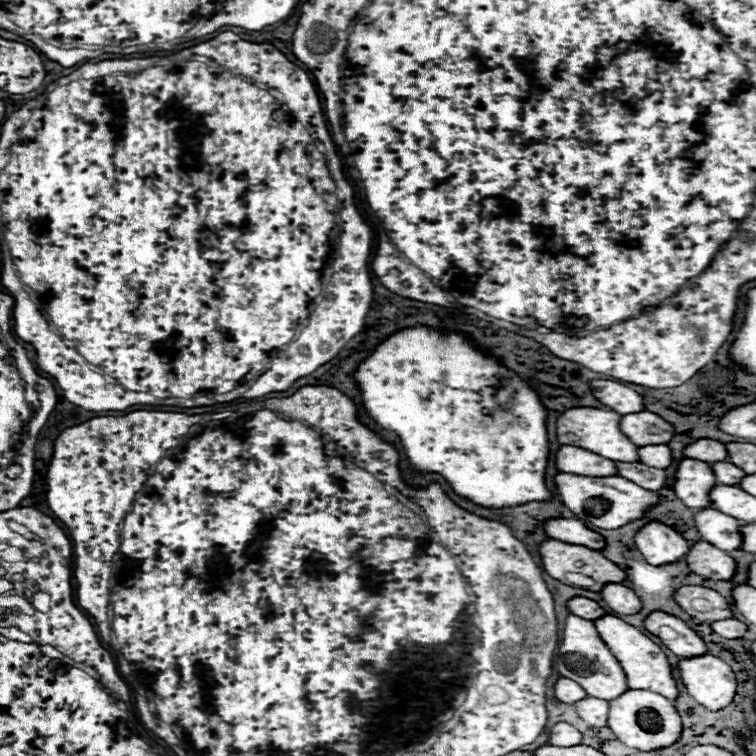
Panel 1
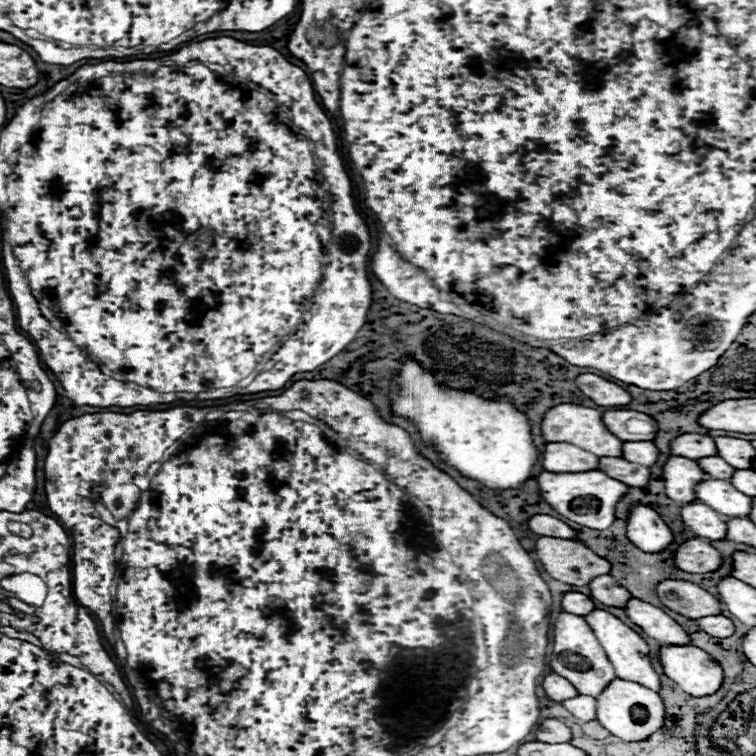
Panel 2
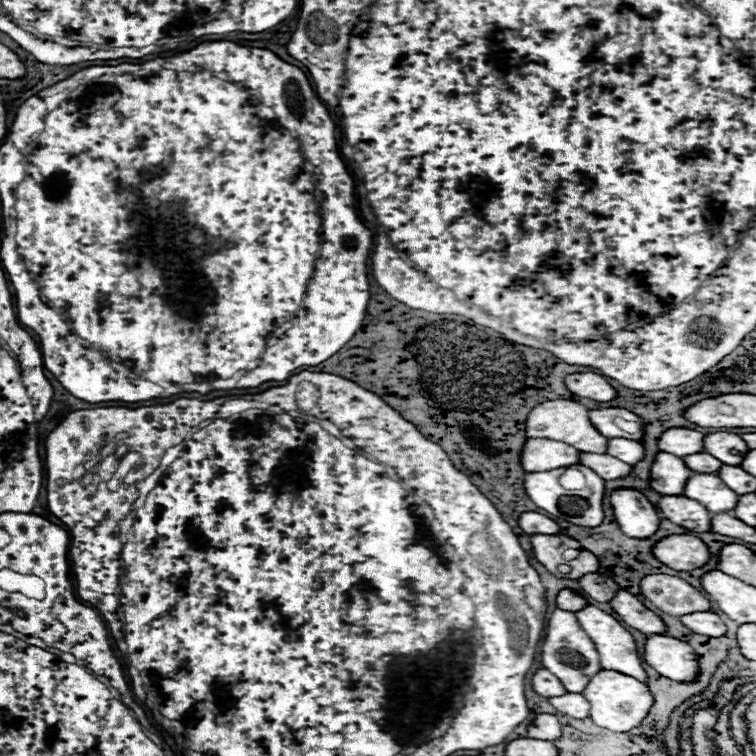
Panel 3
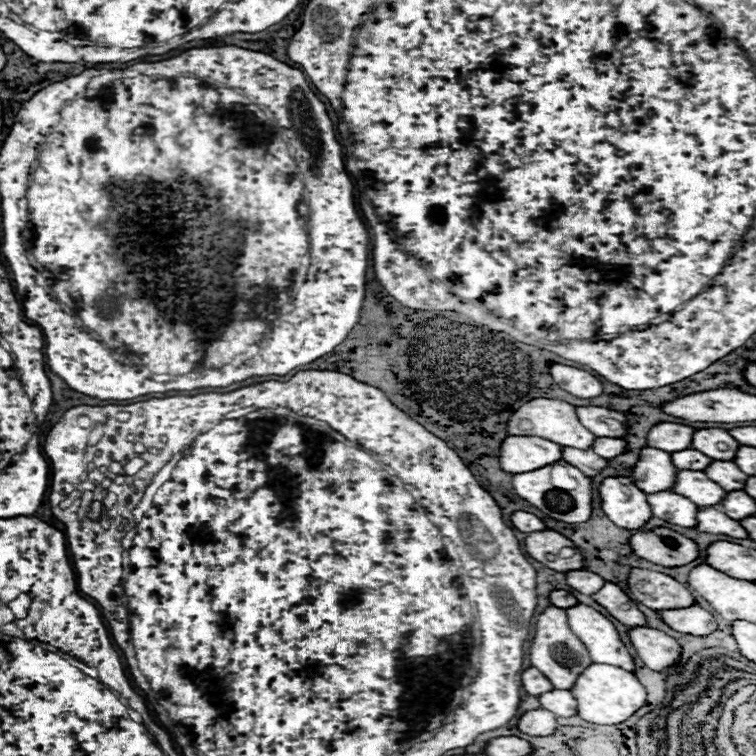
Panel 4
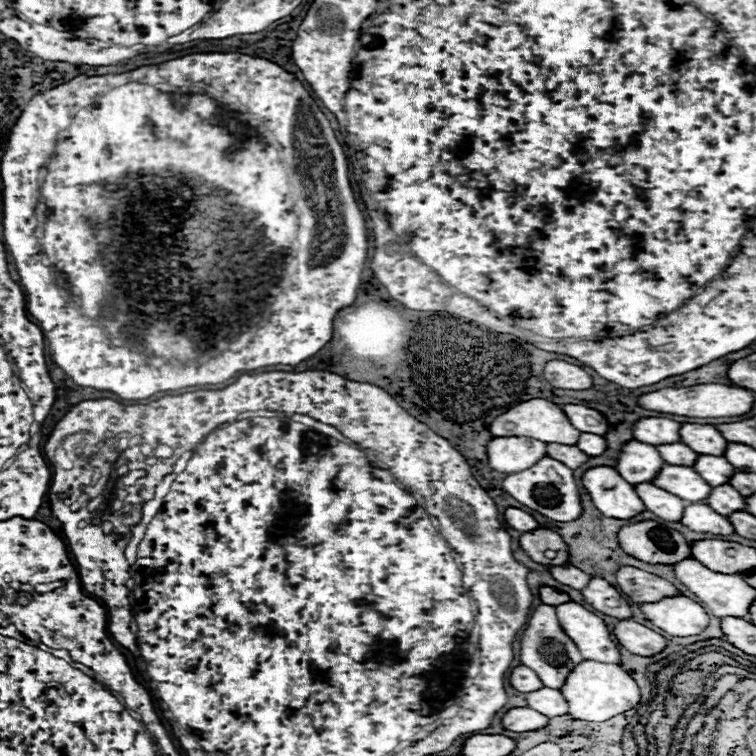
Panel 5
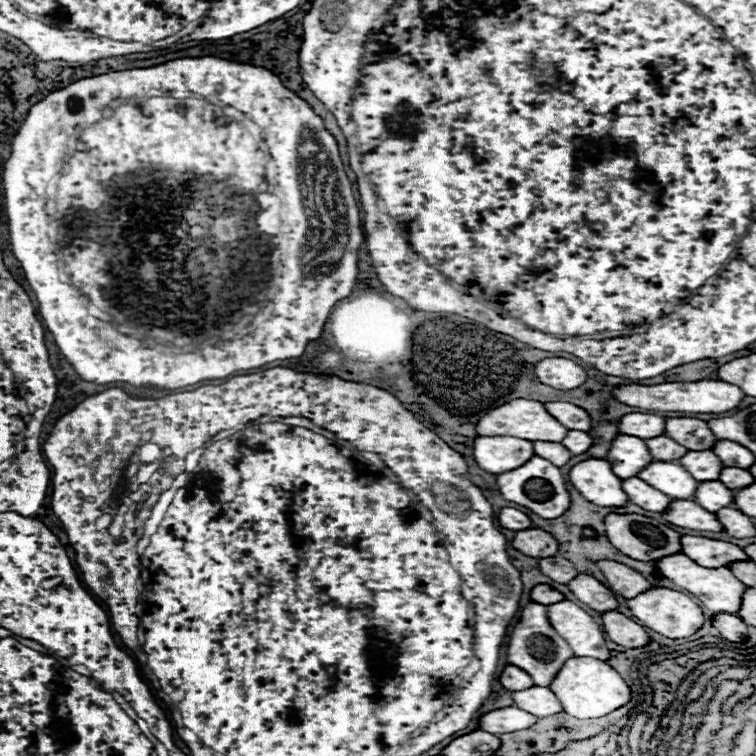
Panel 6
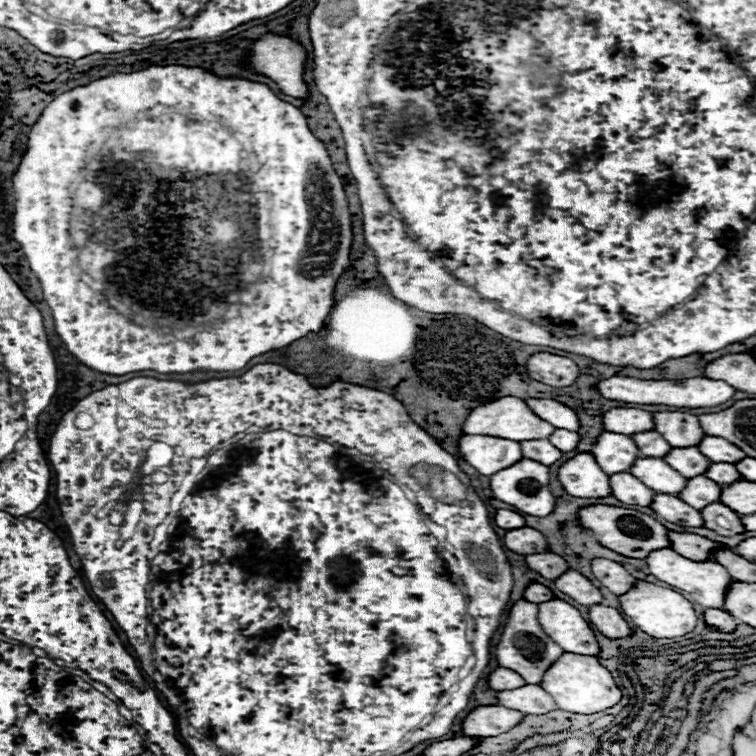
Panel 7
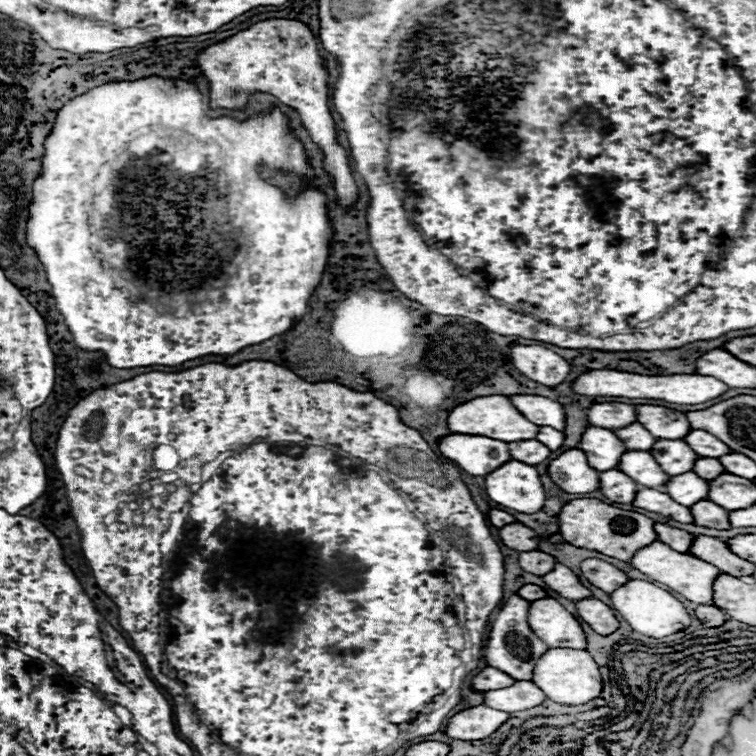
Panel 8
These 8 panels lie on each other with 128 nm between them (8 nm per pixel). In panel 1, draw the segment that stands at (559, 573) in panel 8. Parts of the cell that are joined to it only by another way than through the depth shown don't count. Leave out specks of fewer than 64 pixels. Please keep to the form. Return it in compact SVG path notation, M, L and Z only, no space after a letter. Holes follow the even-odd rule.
M652 612L644 620L644 628L658 636L666 648L670 648L678 658L692 658L708 654L704 640L680 618L666 612Z

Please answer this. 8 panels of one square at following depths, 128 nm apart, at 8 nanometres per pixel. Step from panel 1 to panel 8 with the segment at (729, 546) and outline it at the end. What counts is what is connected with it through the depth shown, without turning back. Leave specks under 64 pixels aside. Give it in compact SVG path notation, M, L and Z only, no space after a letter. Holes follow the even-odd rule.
M608 470L608 472L600 474L600 490L612 502L632 504L638 488L640 486L620 470Z

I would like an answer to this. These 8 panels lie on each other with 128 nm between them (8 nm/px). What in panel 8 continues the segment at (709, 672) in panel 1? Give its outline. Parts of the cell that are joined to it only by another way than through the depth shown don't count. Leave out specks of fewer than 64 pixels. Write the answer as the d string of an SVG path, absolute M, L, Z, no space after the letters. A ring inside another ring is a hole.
M596 598L580 600L576 608L578 608L578 618L584 620L588 626L592 626L592 630L596 630L602 636L616 632L620 626L618 618L614 616L614 610Z

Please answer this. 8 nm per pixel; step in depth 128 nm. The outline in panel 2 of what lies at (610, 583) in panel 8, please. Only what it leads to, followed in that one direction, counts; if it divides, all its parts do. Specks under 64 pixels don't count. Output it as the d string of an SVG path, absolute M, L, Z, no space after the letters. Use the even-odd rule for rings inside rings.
M666 580L658 584L658 598L670 610L698 620L704 616L722 614L720 600L704 588L686 580Z

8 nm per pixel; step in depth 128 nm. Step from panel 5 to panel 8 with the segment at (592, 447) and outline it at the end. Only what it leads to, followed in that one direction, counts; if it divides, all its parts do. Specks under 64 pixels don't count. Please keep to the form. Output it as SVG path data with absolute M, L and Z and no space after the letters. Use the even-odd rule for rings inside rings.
M542 426L542 434L538 434L536 440L540 440L542 444L546 444L550 450L558 450L564 444L564 434L560 430L550 430L546 426Z

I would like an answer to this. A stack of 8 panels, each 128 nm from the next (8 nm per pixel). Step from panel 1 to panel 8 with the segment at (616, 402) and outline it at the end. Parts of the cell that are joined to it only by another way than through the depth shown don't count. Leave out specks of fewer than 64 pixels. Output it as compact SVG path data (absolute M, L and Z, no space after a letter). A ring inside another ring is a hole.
M512 346L512 362L530 380L544 386L558 386L570 374L570 362L542 346Z

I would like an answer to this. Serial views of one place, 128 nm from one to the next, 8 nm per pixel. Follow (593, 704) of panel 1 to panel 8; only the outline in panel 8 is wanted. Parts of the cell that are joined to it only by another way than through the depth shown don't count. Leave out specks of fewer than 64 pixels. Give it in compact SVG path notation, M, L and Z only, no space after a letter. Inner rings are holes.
M518 680L514 686L502 690L484 692L484 704L504 712L522 712L534 706L540 706L546 700L546 694L528 680Z

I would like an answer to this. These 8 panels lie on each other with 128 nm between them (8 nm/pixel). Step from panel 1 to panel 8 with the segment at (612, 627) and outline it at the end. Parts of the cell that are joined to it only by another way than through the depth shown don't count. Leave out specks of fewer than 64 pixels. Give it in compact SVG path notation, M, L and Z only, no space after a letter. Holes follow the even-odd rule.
M554 598L532 602L528 622L530 628L538 632L538 638L542 638L542 642L546 642L550 648L586 650L588 642L580 622Z

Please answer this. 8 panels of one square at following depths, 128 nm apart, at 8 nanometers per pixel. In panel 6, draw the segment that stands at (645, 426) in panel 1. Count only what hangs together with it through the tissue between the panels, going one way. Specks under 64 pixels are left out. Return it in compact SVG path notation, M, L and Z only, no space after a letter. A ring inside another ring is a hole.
M546 402L546 410L562 422L568 430L580 430L580 432L590 432L592 428L592 418L586 410L580 406L574 406L570 402Z

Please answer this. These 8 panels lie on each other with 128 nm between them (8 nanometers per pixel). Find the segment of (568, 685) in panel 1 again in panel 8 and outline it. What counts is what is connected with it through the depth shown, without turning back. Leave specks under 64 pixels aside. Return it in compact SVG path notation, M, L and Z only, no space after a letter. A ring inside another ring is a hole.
M484 668L478 676L474 676L472 680L472 686L474 690L480 690L480 692L488 692L488 690L498 690L498 688L508 688L512 686L516 680L510 678L508 674L504 674L502 670L496 670L496 668Z

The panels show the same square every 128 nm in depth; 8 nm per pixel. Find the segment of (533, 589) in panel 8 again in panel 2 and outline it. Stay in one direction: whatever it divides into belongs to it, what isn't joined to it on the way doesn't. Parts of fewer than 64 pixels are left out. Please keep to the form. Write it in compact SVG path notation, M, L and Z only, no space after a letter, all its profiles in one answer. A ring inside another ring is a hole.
M570 592L562 598L562 610L570 612L570 614L576 614L576 616L586 616L594 608L596 608L594 602L588 596L580 594L580 592Z

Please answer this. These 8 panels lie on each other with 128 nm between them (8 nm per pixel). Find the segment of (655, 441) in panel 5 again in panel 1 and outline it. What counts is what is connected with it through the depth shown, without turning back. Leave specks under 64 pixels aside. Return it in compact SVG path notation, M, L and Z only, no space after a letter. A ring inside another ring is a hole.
M702 438L702 440L696 440L690 446L686 446L684 456L694 458L694 460L702 460L702 462L708 462L708 464L728 462L726 446L718 440L710 440L710 438Z

